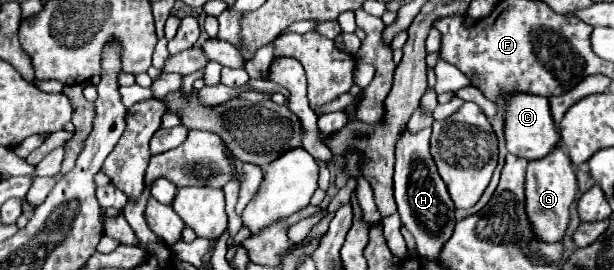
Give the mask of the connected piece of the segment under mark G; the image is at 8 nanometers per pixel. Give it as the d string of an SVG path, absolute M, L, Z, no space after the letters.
M560 144L548 156L528 162L524 194L526 194L526 216L532 226L534 236L540 242L560 240L564 236L568 220L570 220L570 214L568 214L570 204L578 198L576 176L574 176L570 158L568 158L568 154L564 154Z

